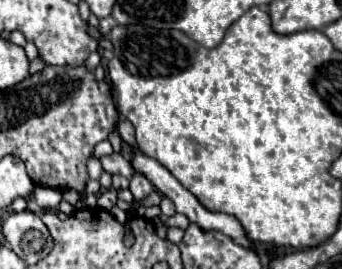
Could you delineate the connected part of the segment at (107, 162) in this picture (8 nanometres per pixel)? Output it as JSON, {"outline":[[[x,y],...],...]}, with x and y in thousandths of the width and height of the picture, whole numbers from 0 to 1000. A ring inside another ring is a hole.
{"outline":[[[330,565],[330,572],[319,572],[319,580],[301,580],[295,587],[295,617],[301,617],[301,632],[307,639],[319,639],[319,647],[360,647],[365,662],[383,662],[395,639],[389,639],[389,625],[383,625],[383,610],[377,610],[377,595],[365,595],[354,572],[342,572],[342,565]]]}

